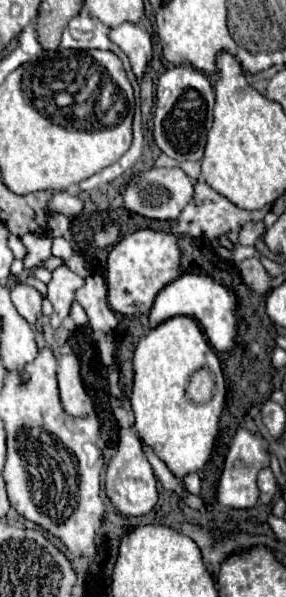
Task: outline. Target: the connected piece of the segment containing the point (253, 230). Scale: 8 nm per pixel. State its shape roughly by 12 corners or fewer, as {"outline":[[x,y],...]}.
{"outline":[[245,224],[239,244],[251,246],[263,232],[261,224]]}

